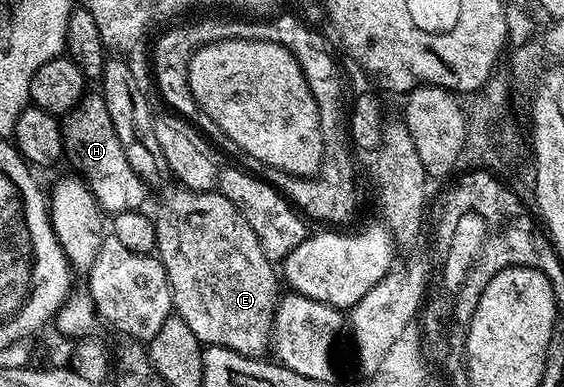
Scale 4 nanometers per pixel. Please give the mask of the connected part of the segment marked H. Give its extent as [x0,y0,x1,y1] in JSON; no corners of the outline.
[61,93,148,212]

